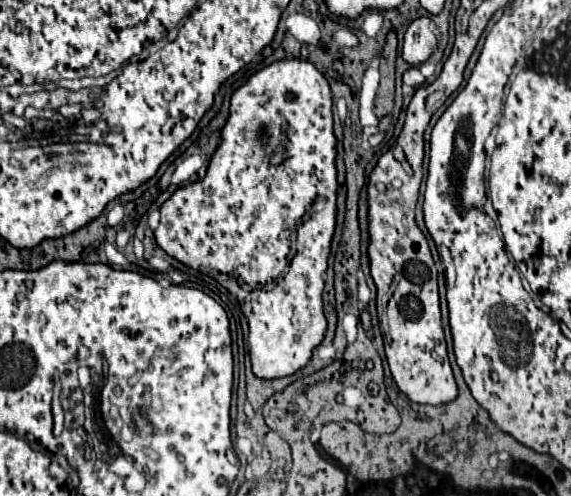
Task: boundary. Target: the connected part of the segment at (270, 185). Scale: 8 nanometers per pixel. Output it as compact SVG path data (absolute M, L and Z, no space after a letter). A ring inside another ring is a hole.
M284 58L262 68L232 94L230 114L220 132L220 144L210 158L206 176L178 188L160 206L160 224L154 230L158 246L178 262L208 274L238 298L250 326L248 352L252 370L260 380L296 374L310 362L314 348L324 340L322 276L328 266L336 226L336 138L332 108L330 86L310 60ZM316 198L324 200L324 208L304 218ZM294 228L296 250L290 254L290 232Z

